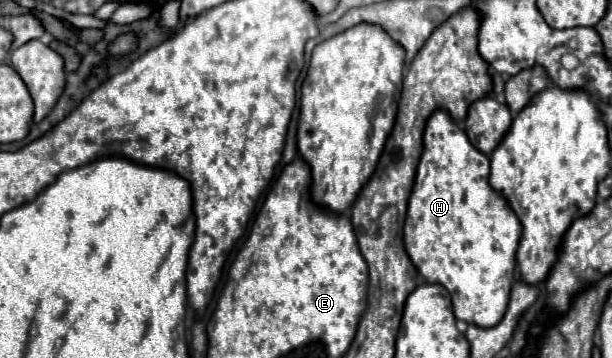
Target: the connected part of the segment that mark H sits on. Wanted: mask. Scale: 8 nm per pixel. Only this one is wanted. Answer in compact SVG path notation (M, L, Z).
M494 97L470 105L466 133L446 111L434 111L426 123L424 151L404 223L406 253L424 281L448 289L456 319L484 329L498 325L506 311L522 233L522 225L506 199L488 183L490 159L486 155L496 149L510 125L510 109Z

